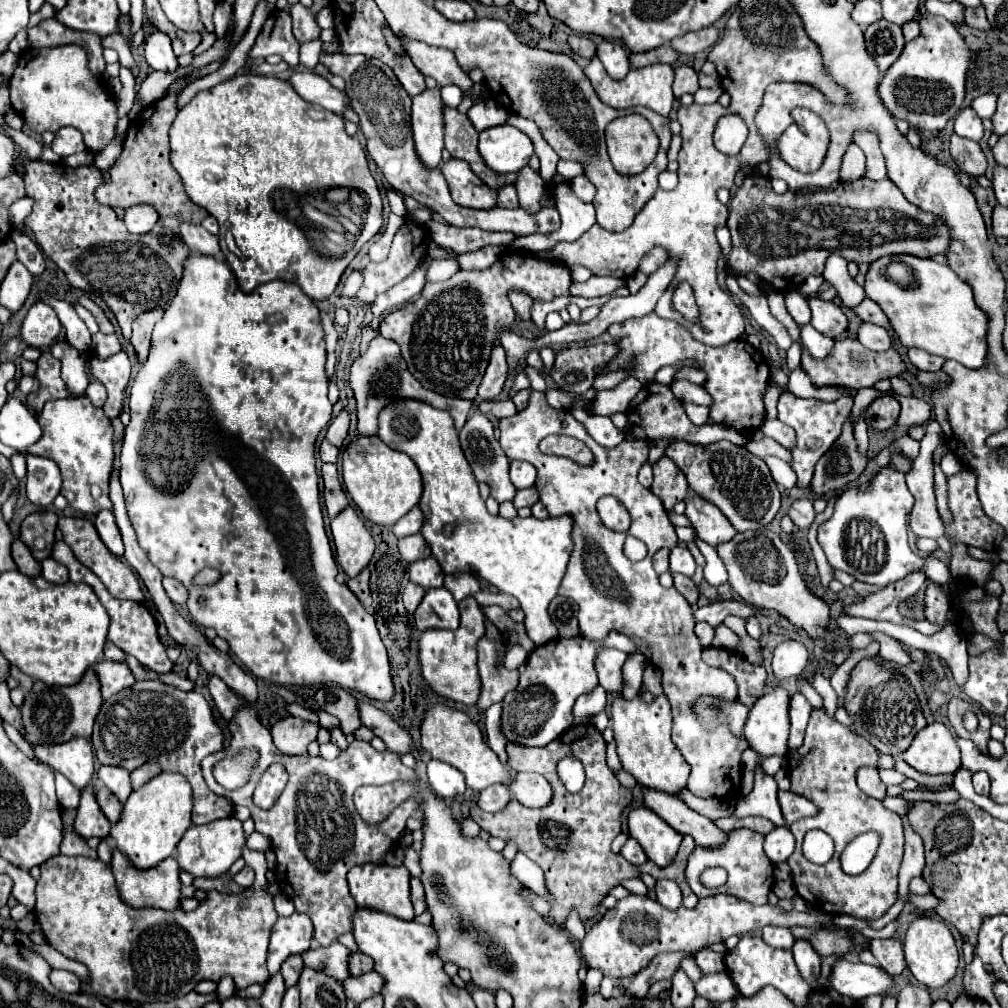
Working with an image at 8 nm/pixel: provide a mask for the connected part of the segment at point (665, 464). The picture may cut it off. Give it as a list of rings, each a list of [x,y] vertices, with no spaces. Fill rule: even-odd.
[[[664,456],[654,464],[654,482],[650,490],[662,498],[666,510],[672,510],[676,502],[684,500],[688,492],[688,484],[684,474],[678,470],[678,466]]]

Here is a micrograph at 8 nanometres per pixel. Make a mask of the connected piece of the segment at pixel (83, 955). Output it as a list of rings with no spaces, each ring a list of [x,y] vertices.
[[[242,848],[242,857],[255,872],[254,886],[242,894],[220,894],[208,892],[208,898],[200,902],[194,912],[174,910],[164,912],[156,908],[130,908],[126,906],[114,884],[110,866],[92,858],[66,858],[54,856],[44,862],[38,886],[36,886],[36,906],[34,914],[42,932],[52,948],[64,956],[86,964],[92,972],[92,990],[98,998],[104,1000],[124,1000],[124,1002],[168,1002],[172,998],[182,998],[200,980],[218,982],[222,974],[230,974],[236,982],[236,988],[246,988],[250,984],[262,984],[268,980],[266,970],[266,952],[270,928],[276,922],[278,914],[274,910],[272,896],[266,894],[267,861],[263,852]]]

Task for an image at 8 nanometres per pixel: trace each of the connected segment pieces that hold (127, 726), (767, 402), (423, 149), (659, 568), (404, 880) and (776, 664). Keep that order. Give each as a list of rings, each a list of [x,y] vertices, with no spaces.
[[[160,680],[136,682],[134,686],[130,686],[118,694],[114,694],[112,698],[104,700],[100,714],[96,718],[96,724],[94,724],[94,734],[92,734],[90,742],[94,746],[98,762],[104,766],[120,766],[120,768],[126,768],[132,772],[138,766],[142,766],[144,762],[154,760],[162,766],[162,772],[180,772],[192,786],[192,800],[194,800],[192,824],[208,824],[208,822],[218,820],[218,818],[232,816],[234,804],[228,802],[228,798],[222,798],[222,796],[216,796],[214,792],[210,792],[206,782],[204,782],[202,770],[200,770],[200,762],[208,754],[224,750],[224,730],[216,722],[212,708],[202,694],[198,694],[194,690],[182,692],[174,686],[162,684]]]
[[[772,379],[768,388],[766,389],[766,394],[764,395],[764,405],[766,410],[766,419],[776,419],[777,418],[777,401],[780,395],[784,392],[781,388],[778,388]]]
[[[424,90],[412,100],[412,136],[420,162],[438,168],[444,148],[444,120],[442,100],[438,90]]]
[[[662,548],[662,550],[658,550],[658,552],[654,554],[652,562],[654,562],[654,570],[656,570],[658,574],[664,574],[664,572],[668,570],[668,554],[670,554],[668,548]]]
[[[362,864],[354,866],[348,872],[350,894],[356,900],[358,908],[372,908],[402,920],[414,920],[414,906],[410,902],[410,872],[404,866],[388,866],[388,864]]]
[[[792,638],[782,640],[776,646],[774,658],[772,658],[772,672],[776,676],[776,684],[782,678],[800,676],[808,666],[808,660],[810,660],[808,648],[800,640],[792,640]]]

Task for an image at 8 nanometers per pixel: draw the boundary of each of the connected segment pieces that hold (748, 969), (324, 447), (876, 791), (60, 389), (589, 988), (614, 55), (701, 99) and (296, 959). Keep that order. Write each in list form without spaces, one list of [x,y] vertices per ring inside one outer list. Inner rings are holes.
[[[752,934],[742,936],[740,942],[736,944],[736,948],[732,948],[728,952],[728,956],[726,956],[724,962],[726,962],[730,978],[734,980],[734,984],[740,990],[740,994],[744,994],[744,996],[752,996],[762,986],[770,984],[770,986],[778,988],[780,992],[784,992],[798,1006],[802,1006],[806,1002],[806,998],[808,998],[810,986],[798,974],[798,968],[794,964],[792,952],[790,950],[776,950],[776,948],[768,946],[760,936],[752,936]]]
[[[324,440],[324,442],[320,444],[320,460],[322,460],[322,462],[336,462],[336,460],[338,460],[338,448]]]
[[[860,768],[856,780],[858,780],[860,790],[866,792],[868,796],[872,796],[876,800],[884,800],[886,798],[886,784],[880,780],[878,770],[874,770],[874,768]]]
[[[44,352],[40,358],[38,358],[38,372],[36,372],[36,378],[40,380],[40,390],[34,392],[34,394],[28,394],[26,398],[26,404],[34,408],[34,412],[38,414],[44,406],[46,400],[54,400],[54,398],[68,398],[68,392],[66,392],[66,386],[60,378],[60,366],[62,362],[52,358],[50,352]]]
[[[588,970],[586,974],[586,980],[584,980],[584,986],[586,986],[586,992],[594,992],[598,994],[598,988],[600,988],[600,980],[602,980],[602,972],[600,970]]]
[[[602,40],[602,42],[596,46],[596,56],[600,58],[600,62],[604,64],[606,72],[608,72],[614,80],[624,78],[624,76],[628,74],[628,70],[630,70],[630,62],[628,62],[626,50],[624,50],[618,42]]]
[[[700,88],[700,90],[694,94],[694,100],[696,100],[698,104],[714,104],[722,92],[724,92],[722,88],[710,88],[710,90]]]
[[[296,954],[296,956],[290,956],[284,964],[282,964],[282,970],[280,974],[284,976],[284,982],[286,986],[296,986],[298,984],[298,978],[302,974],[302,968],[304,968],[304,962],[302,958]]]

